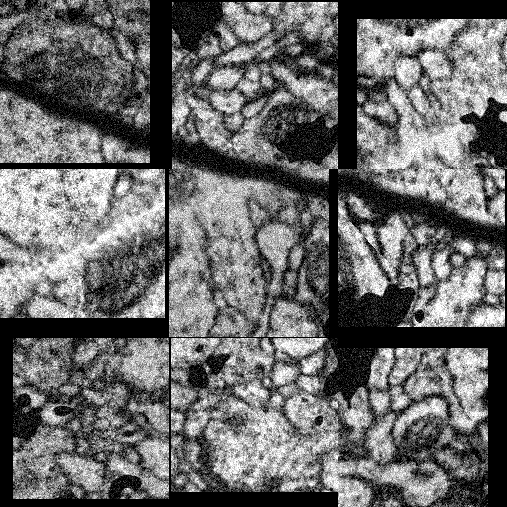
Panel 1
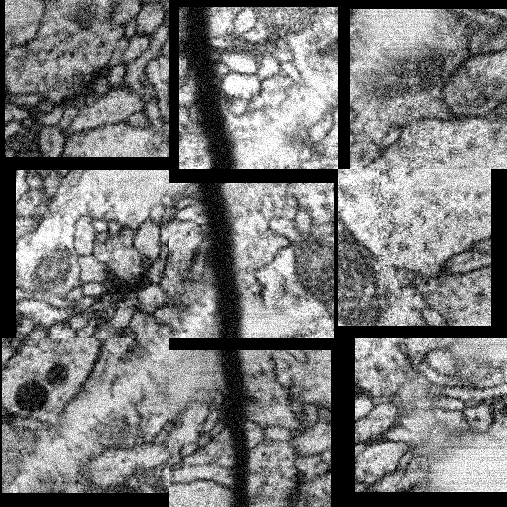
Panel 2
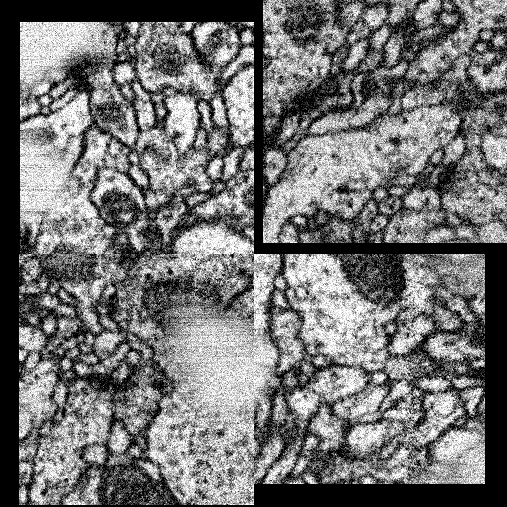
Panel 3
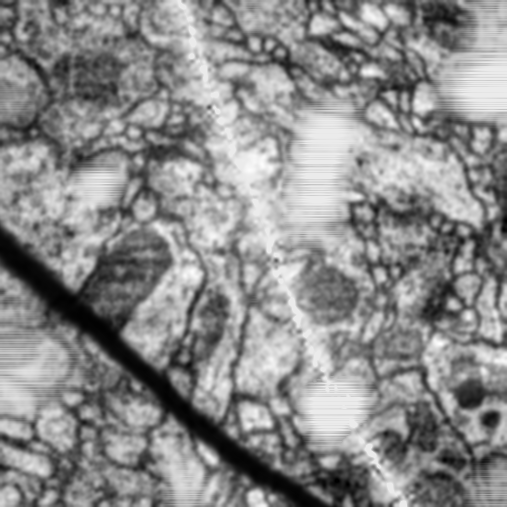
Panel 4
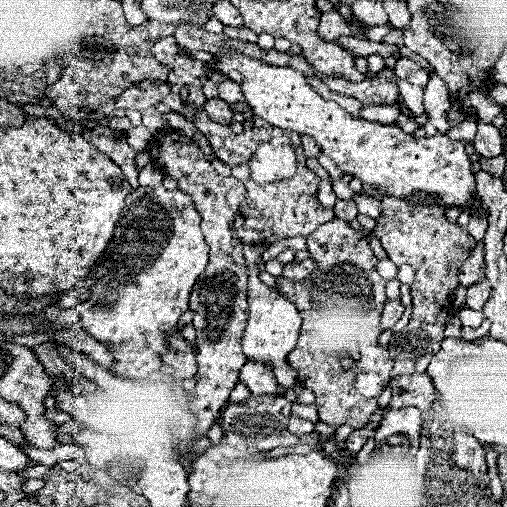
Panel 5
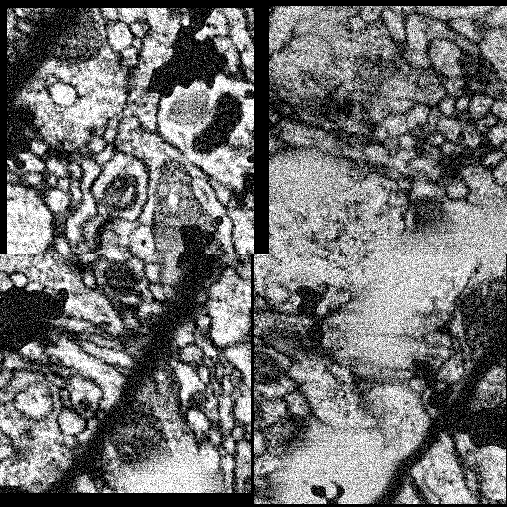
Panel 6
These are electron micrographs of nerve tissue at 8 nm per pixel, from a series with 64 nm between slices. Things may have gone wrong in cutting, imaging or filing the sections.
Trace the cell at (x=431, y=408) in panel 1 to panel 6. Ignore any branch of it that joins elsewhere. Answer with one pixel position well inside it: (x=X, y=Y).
(x=121, y=192)

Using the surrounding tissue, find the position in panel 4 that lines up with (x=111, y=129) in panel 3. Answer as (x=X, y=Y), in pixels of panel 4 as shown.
(x=401, y=361)

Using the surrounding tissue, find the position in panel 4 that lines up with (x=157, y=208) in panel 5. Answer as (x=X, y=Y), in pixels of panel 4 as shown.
(x=150, y=234)

